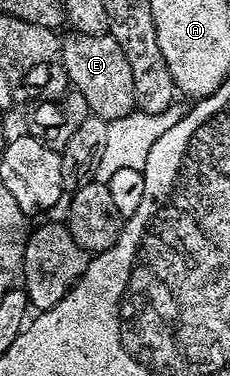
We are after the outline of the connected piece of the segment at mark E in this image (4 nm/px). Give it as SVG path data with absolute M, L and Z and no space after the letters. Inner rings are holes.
M73 30L67 33L62 36L66 79L73 91L84 94L84 102L88 102L91 113L109 122L135 111L132 66L128 66L128 58L124 58L124 50L120 50L116 38L109 34L93 36Z

